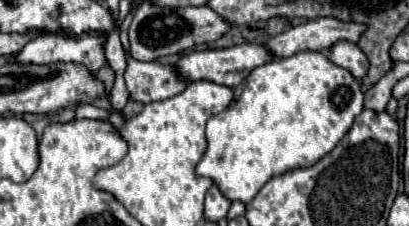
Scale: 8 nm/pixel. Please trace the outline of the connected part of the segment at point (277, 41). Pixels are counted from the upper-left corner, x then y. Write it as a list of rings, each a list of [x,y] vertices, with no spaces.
[[[321,17],[309,23],[291,27],[289,31],[271,37],[267,47],[277,57],[291,57],[301,51],[327,51],[333,43],[351,41],[357,43],[365,33],[363,23],[339,21],[335,17]]]

